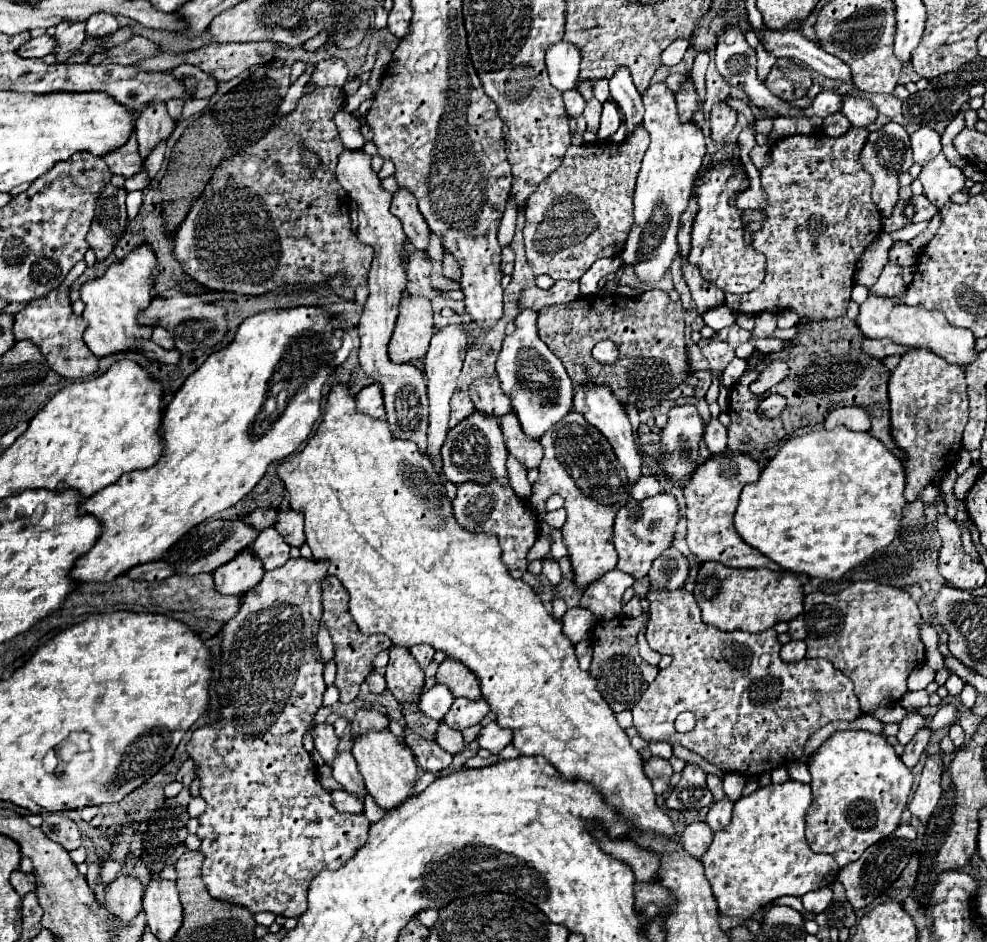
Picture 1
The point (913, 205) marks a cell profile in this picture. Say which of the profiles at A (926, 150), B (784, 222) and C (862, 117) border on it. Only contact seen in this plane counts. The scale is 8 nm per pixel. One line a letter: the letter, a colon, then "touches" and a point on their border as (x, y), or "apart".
A: apart
B: touches (881, 223)
C: apart

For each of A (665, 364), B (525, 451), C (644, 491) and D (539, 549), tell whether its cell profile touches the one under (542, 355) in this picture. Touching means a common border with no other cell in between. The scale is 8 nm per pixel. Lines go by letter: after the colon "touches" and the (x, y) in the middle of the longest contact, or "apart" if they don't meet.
A: touches (553, 351)
B: touches (521, 428)
C: apart
D: apart

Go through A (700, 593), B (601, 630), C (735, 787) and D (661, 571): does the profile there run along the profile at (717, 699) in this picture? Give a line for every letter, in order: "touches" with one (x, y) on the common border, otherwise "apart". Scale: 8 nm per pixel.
A: touches (720, 628)
B: touches (645, 689)
C: touches (737, 772)
D: touches (665, 588)

